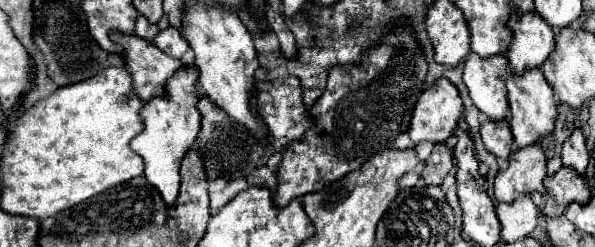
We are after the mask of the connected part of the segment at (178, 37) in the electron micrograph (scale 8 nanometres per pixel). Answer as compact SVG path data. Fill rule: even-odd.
M167 27L165 31L159 31L159 35L151 43L157 45L163 53L167 53L171 57L177 57L177 59L181 59L189 49L189 43L183 41L181 31L175 29L175 27Z

